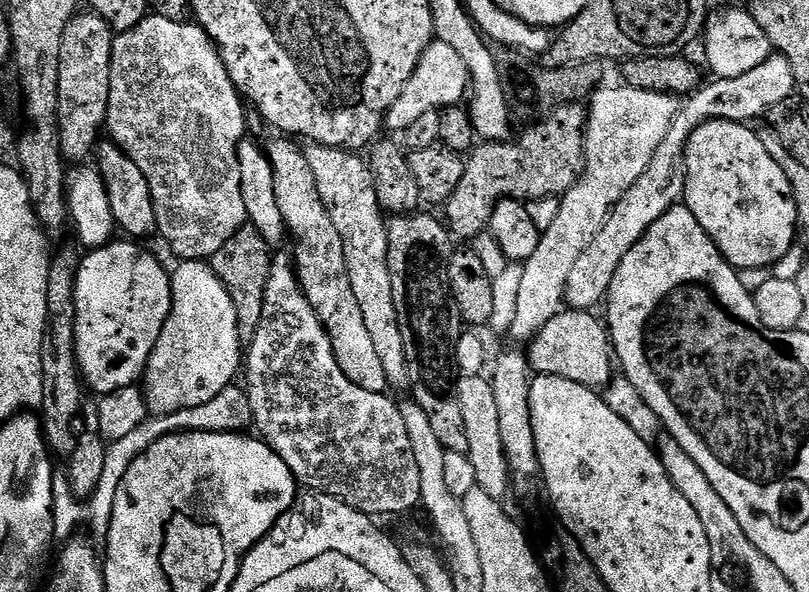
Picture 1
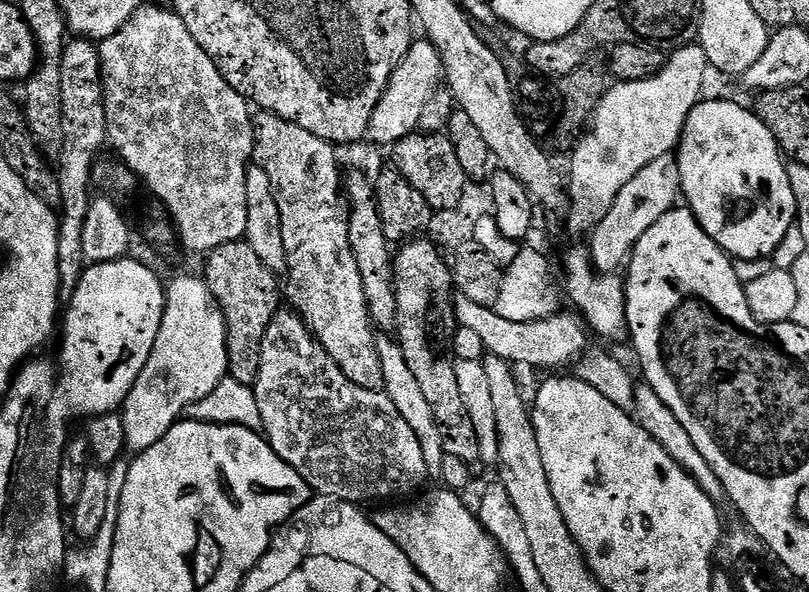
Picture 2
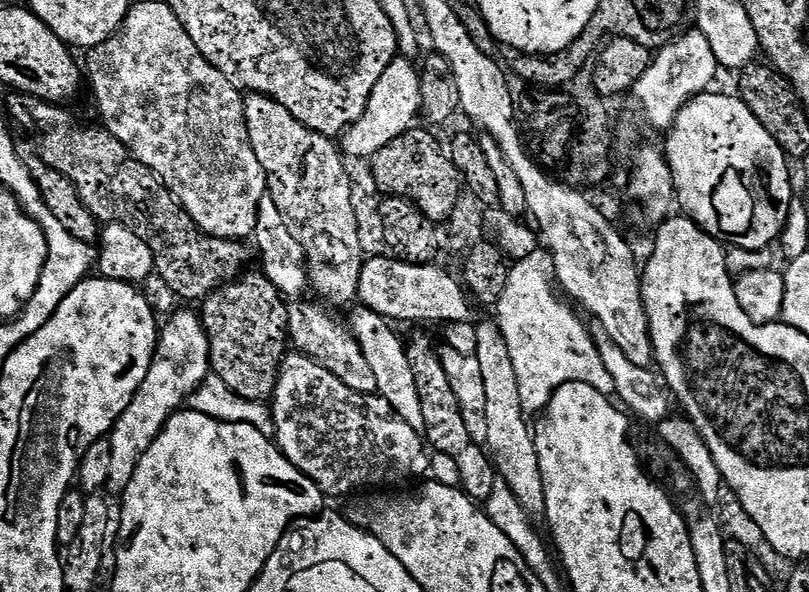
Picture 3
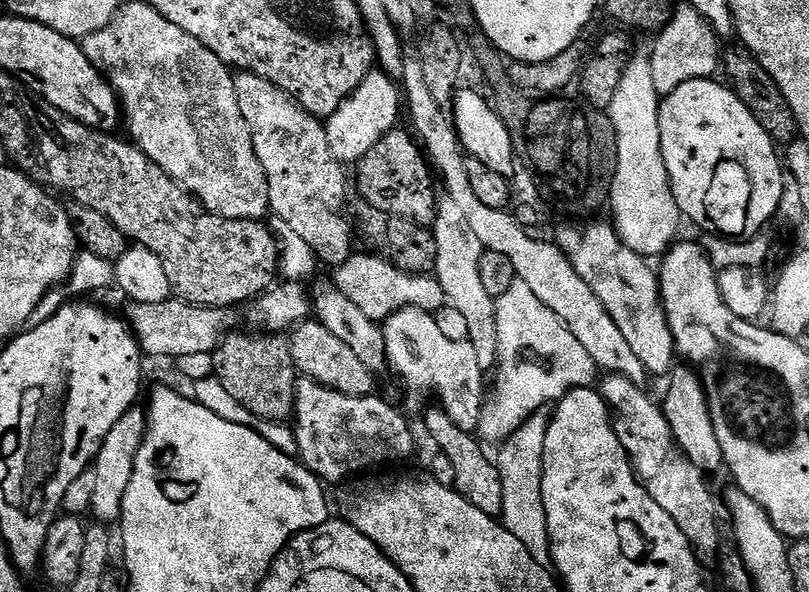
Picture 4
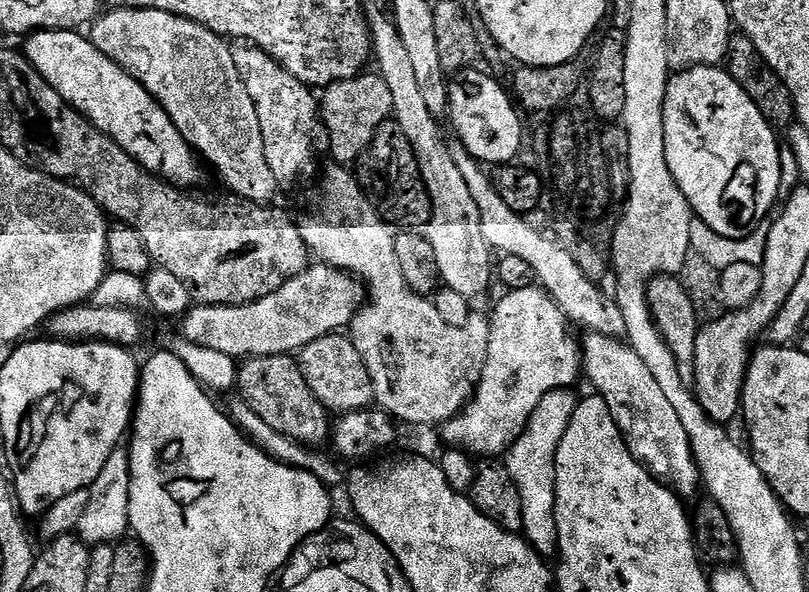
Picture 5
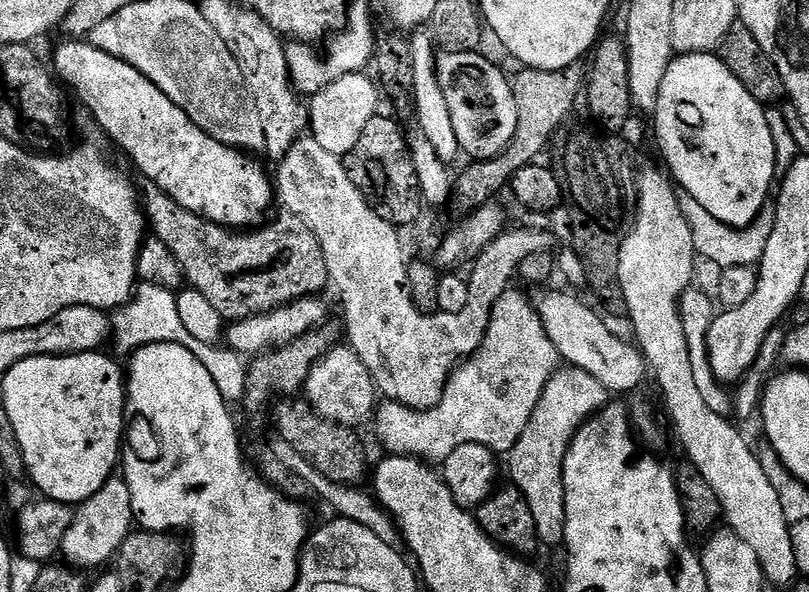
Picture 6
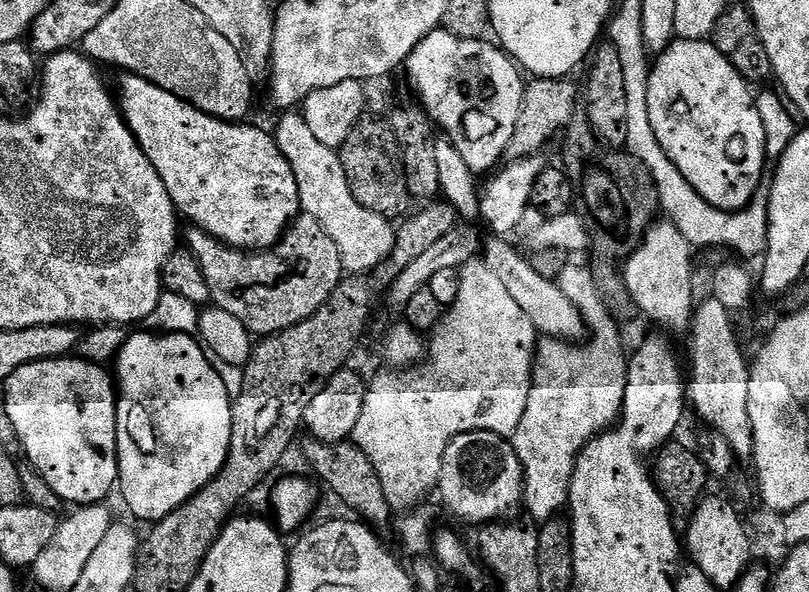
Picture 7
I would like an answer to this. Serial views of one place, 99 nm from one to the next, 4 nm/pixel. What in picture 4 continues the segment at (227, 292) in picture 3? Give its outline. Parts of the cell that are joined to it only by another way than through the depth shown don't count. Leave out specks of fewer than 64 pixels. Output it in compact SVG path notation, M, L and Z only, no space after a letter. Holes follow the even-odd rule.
M263 330L247 331L229 335L220 345L218 376L234 398L259 419L291 421L298 395L298 369L289 337Z

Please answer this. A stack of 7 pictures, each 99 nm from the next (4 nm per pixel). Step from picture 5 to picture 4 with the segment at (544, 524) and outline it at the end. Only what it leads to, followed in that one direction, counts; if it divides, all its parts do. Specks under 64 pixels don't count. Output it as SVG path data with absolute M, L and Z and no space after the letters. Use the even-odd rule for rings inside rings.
M548 410L530 414L530 418L518 426L516 433L499 445L500 453L494 456L504 490L502 523L510 530L510 534L514 534L514 538L518 538L518 542L526 546L526 550L530 550L534 562L545 566L552 564L552 539L548 533L548 518L542 494L546 432L552 417L553 413Z

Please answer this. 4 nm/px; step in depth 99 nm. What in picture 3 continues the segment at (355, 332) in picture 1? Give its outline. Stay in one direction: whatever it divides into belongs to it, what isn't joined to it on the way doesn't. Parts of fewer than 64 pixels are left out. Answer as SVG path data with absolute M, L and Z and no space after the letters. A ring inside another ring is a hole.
M249 92L244 96L242 123L250 134L250 146L254 146L254 154L258 154L258 162L262 162L262 170L268 179L267 195L274 198L274 206L282 210L282 218L286 218L286 226L290 226L290 234L298 238L298 246L302 246L306 271L313 289L317 288L324 296L352 296L360 291L360 271L366 255L358 242L358 223L354 214L354 205L350 200L350 181L343 170L341 149L336 148L331 139L314 130L310 130L270 97L257 92ZM292 302L288 304L288 338L297 348L299 353L309 356L314 362L318 362L334 378L346 382L350 390L376 392L378 381L374 379L374 373L370 370L370 365L366 362L362 354L362 346L354 338L354 334L348 329L347 323L336 316L331 316L324 308L319 308L316 304L300 304L304 302Z

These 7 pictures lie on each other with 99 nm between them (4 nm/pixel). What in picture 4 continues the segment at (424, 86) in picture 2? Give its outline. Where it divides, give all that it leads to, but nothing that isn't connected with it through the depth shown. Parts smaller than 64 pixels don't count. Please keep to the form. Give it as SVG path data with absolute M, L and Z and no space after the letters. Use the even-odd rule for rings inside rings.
M383 70L369 72L368 77L358 86L358 90L354 90L354 94L347 96L342 102L342 106L338 106L338 110L334 110L334 114L327 117L328 141L334 158L345 166L351 166L352 163L352 165L355 165L363 160L364 155L373 150L379 140L384 139L389 131L397 127L398 122L396 122L396 119L400 116L400 106L402 110L401 85Z

